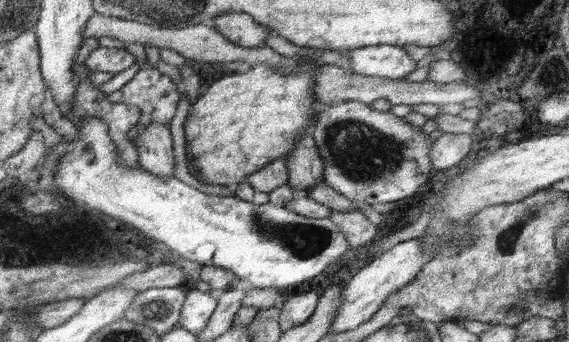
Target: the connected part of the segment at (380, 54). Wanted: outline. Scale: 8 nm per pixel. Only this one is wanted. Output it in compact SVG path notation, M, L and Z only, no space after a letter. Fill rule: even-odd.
M380 45L346 50L350 58L350 70L369 77L400 80L416 70L413 60L403 47Z

